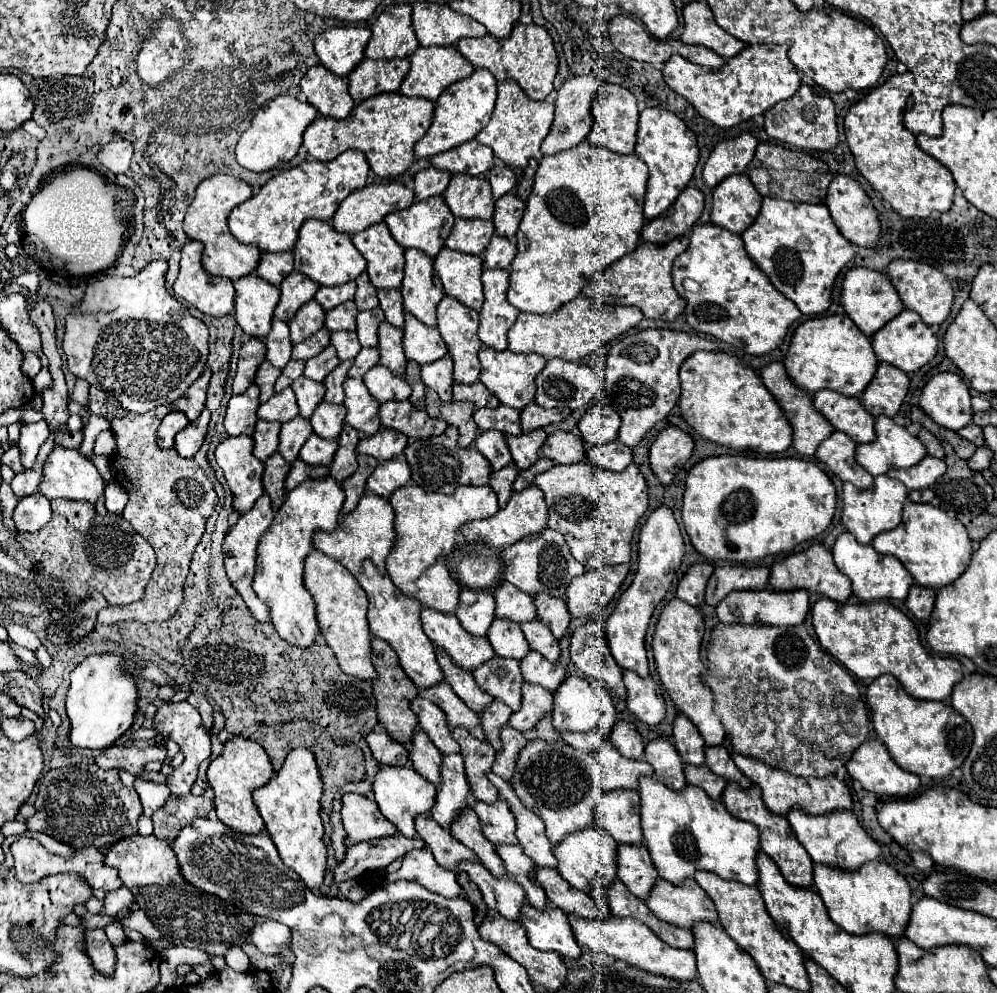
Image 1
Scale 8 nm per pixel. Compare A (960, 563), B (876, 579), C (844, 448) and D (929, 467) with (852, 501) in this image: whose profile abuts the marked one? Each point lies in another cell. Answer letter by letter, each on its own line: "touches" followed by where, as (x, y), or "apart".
A: touches (893, 527)
B: touches (856, 538)
C: touches (859, 487)
D: touches (900, 481)

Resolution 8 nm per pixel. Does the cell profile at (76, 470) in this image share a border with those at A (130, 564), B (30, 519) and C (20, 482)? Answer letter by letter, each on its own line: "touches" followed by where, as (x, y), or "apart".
A: touches (73, 499)
B: touches (43, 495)
C: touches (41, 479)

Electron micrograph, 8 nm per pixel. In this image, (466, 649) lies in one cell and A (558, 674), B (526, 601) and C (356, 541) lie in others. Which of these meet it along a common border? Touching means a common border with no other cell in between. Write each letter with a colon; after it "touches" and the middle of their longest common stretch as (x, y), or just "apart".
A: apart
B: apart
C: touches (424, 630)

